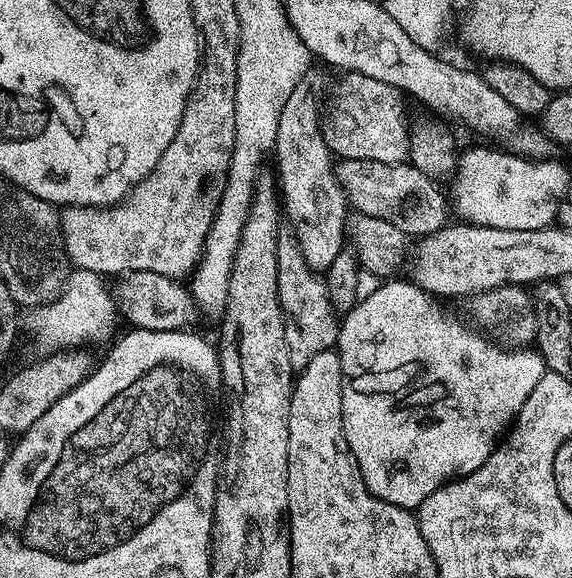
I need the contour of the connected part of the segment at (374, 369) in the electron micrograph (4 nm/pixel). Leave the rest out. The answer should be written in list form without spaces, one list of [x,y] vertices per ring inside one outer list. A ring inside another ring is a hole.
[[[394,278],[380,283],[379,288],[367,293],[350,312],[342,317],[339,327],[337,349],[343,373],[343,435],[361,468],[361,476],[373,496],[389,504],[399,506],[402,510],[414,511],[429,495],[437,492],[452,479],[472,474],[495,450],[497,443],[506,435],[509,427],[518,418],[529,392],[537,388],[537,380],[545,372],[543,355],[535,348],[504,348],[490,337],[484,336],[478,329],[466,326],[465,323],[449,314],[432,295],[424,293],[412,281]]]

